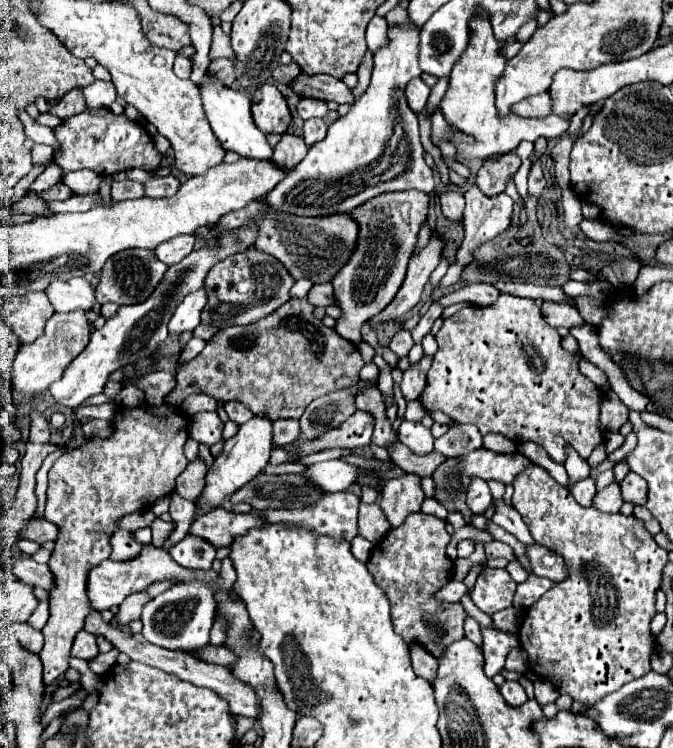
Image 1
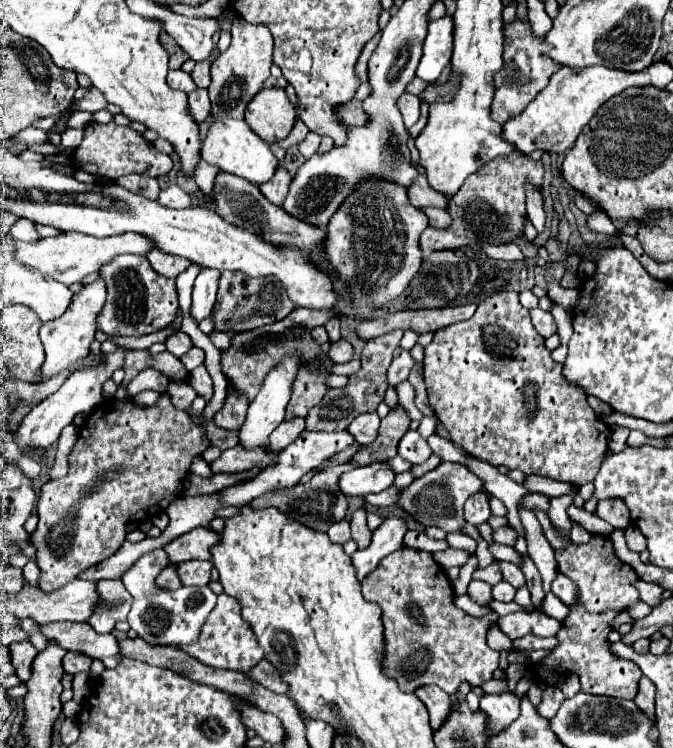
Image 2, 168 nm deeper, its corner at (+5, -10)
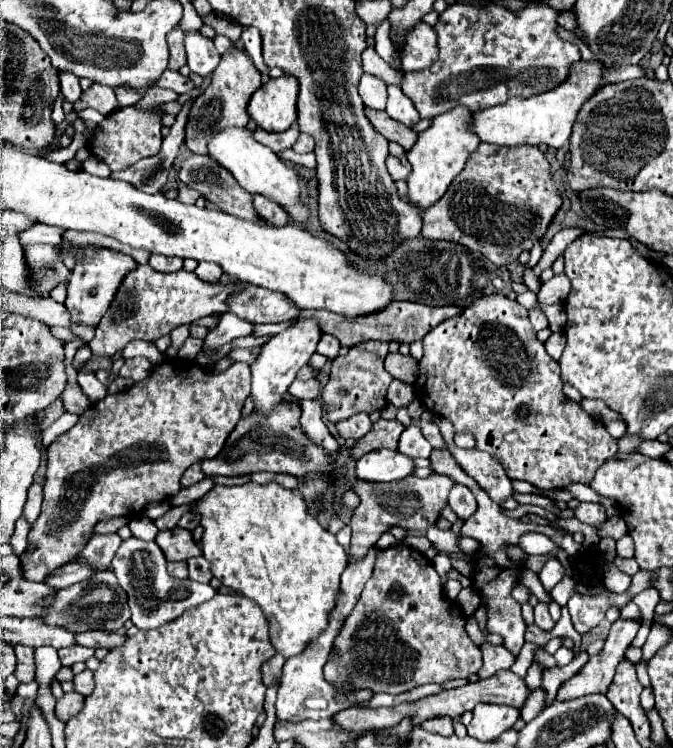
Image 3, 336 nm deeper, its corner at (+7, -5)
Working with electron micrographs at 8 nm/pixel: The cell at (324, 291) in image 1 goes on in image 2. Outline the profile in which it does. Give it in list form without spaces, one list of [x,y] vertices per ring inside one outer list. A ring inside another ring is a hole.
[[[334,315],[334,317],[330,317],[328,321],[326,321],[326,331],[328,331],[328,337],[330,337],[330,341],[334,343],[334,341],[338,341],[340,339],[340,319]]]

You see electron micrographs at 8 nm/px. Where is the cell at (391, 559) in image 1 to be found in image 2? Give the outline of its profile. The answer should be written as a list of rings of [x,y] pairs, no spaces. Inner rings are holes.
[[[402,547],[382,559],[378,567],[362,579],[362,595],[368,601],[376,601],[382,607],[386,655],[384,671],[394,677],[402,691],[414,691],[422,685],[438,685],[448,695],[454,695],[462,681],[470,681],[474,687],[490,681],[498,669],[498,651],[490,649],[486,643],[486,629],[494,623],[499,615],[488,613],[484,617],[470,617],[454,605],[454,591],[442,567],[434,561],[432,553]]]

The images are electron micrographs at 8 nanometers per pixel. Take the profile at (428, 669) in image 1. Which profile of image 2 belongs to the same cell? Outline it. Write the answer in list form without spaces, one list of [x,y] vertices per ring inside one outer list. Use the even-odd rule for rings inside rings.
[[[434,685],[418,687],[418,691],[414,693],[426,705],[430,713],[430,725],[436,731],[444,723],[444,719],[450,715],[450,695],[446,695],[440,687],[434,687]]]

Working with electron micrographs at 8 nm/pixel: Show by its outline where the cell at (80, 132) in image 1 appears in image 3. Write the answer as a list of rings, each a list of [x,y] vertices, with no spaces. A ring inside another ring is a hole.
[[[136,106],[118,108],[110,116],[106,116],[104,122],[98,124],[94,136],[88,140],[86,146],[96,158],[104,160],[112,170],[126,170],[134,162],[138,162],[140,158],[154,156],[160,150],[162,116],[164,114],[160,110],[154,110],[154,108],[148,108],[148,110],[140,110]]]

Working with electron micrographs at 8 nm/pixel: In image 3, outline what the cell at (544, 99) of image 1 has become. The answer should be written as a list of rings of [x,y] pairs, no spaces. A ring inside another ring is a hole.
[[[454,2],[448,6],[438,22],[432,26],[438,36],[438,60],[420,72],[404,72],[402,92],[412,100],[422,118],[434,118],[452,110],[454,106],[466,106],[472,112],[504,104],[512,96],[536,96],[556,88],[564,78],[572,62],[580,60],[580,50],[576,44],[562,40],[556,32],[556,10],[542,6],[540,2],[530,2],[520,10],[508,10],[500,4],[474,6],[470,2]]]

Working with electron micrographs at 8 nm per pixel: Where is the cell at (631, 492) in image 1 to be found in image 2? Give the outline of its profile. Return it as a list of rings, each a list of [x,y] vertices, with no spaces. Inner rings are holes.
[[[602,499],[596,507],[596,515],[614,527],[624,529],[630,525],[630,509],[622,503],[622,499]]]

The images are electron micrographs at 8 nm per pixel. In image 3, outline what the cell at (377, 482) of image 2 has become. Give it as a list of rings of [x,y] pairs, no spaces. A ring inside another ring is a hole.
[[[372,450],[356,462],[356,476],[372,482],[394,482],[412,476],[416,464],[398,450]]]

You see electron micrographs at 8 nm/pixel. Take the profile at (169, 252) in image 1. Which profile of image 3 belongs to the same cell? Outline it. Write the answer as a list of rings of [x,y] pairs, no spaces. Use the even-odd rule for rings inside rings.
[[[152,254],[148,264],[158,272],[178,272],[178,270],[182,270],[182,258],[168,258],[168,256]]]

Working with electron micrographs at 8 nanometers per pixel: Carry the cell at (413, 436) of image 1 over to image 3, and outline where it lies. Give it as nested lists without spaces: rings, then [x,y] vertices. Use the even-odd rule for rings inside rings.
[[[412,424],[408,426],[402,436],[400,436],[400,444],[398,444],[398,450],[410,458],[430,458],[430,452],[432,452],[432,446],[430,442],[422,436],[418,424]]]

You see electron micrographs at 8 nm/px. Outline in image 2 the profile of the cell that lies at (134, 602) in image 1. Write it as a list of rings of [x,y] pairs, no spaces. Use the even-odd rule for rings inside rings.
[[[168,565],[168,567],[156,577],[156,585],[158,585],[160,589],[178,589],[178,587],[182,587],[182,585],[180,585],[180,579],[178,579],[178,573],[176,573],[174,569],[176,569],[174,565]]]

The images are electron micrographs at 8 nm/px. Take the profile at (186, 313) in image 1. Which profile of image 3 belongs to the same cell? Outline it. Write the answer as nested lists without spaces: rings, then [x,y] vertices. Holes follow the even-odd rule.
[[[198,262],[198,268],[194,270],[196,272],[196,276],[200,278],[200,280],[204,280],[204,282],[218,282],[220,280],[220,276],[222,276],[222,270],[220,270],[220,266],[216,266],[214,262]]]

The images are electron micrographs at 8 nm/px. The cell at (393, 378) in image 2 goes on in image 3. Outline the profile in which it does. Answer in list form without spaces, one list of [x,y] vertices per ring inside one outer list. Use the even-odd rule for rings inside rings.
[[[394,380],[394,382],[390,384],[390,388],[388,388],[388,402],[390,402],[392,406],[396,406],[396,408],[408,406],[414,398],[416,398],[414,390],[412,390],[408,384],[400,382],[400,380]]]

